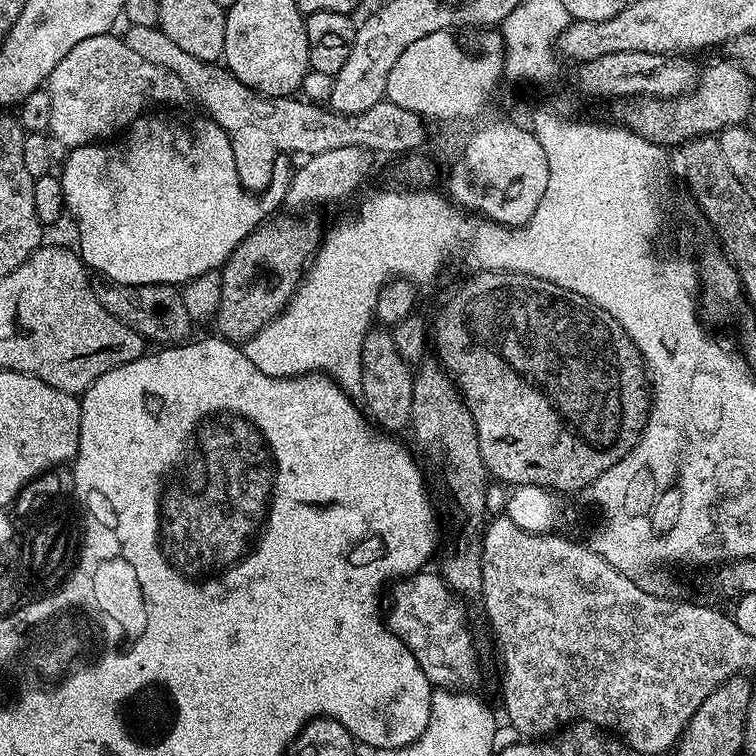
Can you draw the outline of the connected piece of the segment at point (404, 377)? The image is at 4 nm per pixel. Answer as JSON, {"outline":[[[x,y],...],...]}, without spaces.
{"outline":[[[380,326],[369,330],[362,342],[362,404],[364,400],[363,407],[377,429],[400,434],[411,425],[413,379],[413,369],[396,348],[391,331]]]}

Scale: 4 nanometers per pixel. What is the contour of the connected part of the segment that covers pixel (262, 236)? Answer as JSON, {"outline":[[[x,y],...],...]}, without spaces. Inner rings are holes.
{"outline":[[[275,220],[251,232],[224,263],[222,298],[214,325],[225,340],[249,340],[280,315],[295,296],[302,273],[322,243],[322,231],[312,220]]]}

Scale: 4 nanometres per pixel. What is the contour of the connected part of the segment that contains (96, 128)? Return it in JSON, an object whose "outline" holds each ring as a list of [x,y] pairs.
{"outline":[[[119,35],[95,36],[78,42],[58,66],[49,74],[46,87],[50,94],[50,126],[48,132],[57,145],[65,144],[65,149],[80,148],[83,144],[95,144],[107,141],[117,132],[123,133],[138,117],[145,115],[151,104],[176,104],[185,99],[184,83],[170,70],[153,66],[134,54],[130,46],[124,44]]]}

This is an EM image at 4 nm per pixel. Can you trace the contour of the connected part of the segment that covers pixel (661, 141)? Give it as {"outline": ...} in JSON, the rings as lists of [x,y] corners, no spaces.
{"outline":[[[735,62],[712,64],[695,81],[694,87],[684,96],[672,100],[636,98],[624,102],[620,116],[625,125],[642,138],[661,146],[679,146],[699,136],[719,134],[726,128],[743,125],[748,116],[748,99],[752,92],[748,89],[750,78],[743,67]]]}

